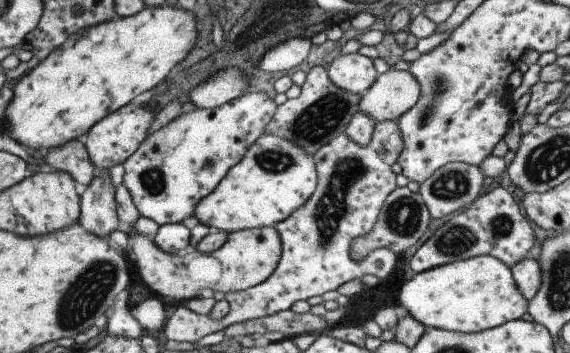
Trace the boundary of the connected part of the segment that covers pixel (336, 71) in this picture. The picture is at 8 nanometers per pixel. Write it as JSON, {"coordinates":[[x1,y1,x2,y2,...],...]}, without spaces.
{"coordinates":[[358,52,337,55,328,65,328,79,336,87,361,96,376,79,374,63]]}

